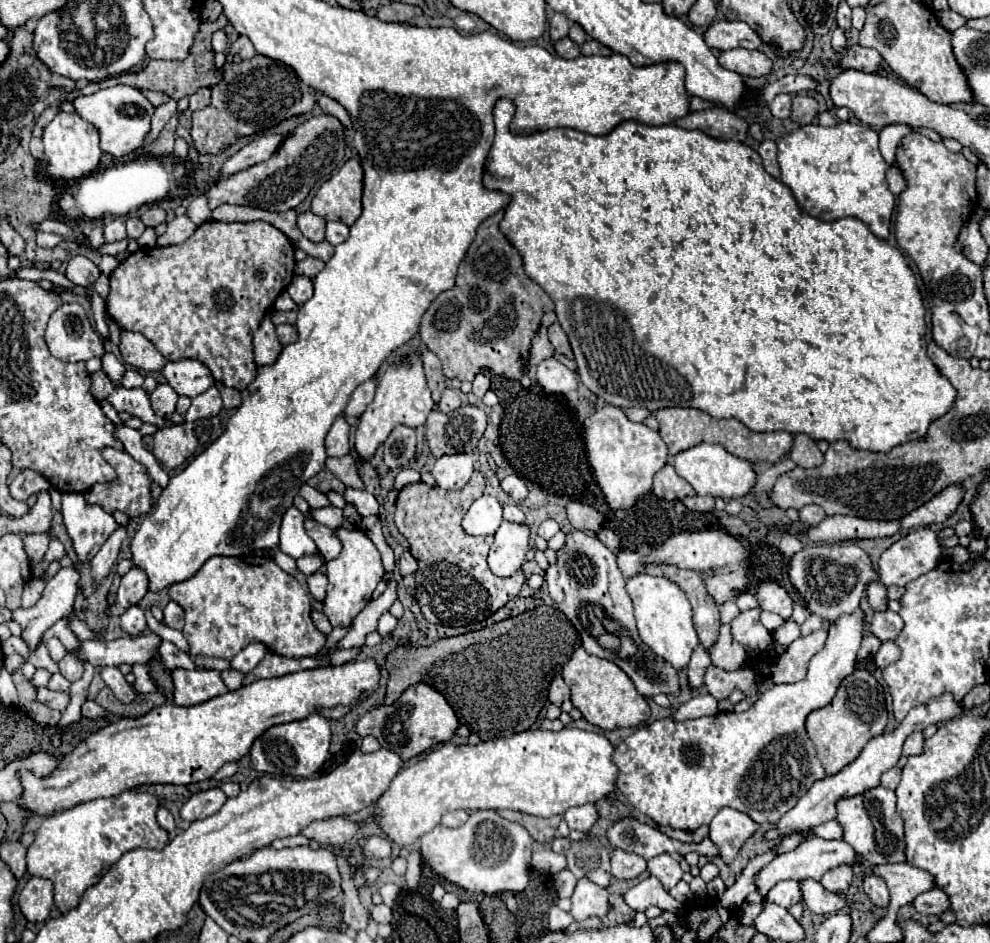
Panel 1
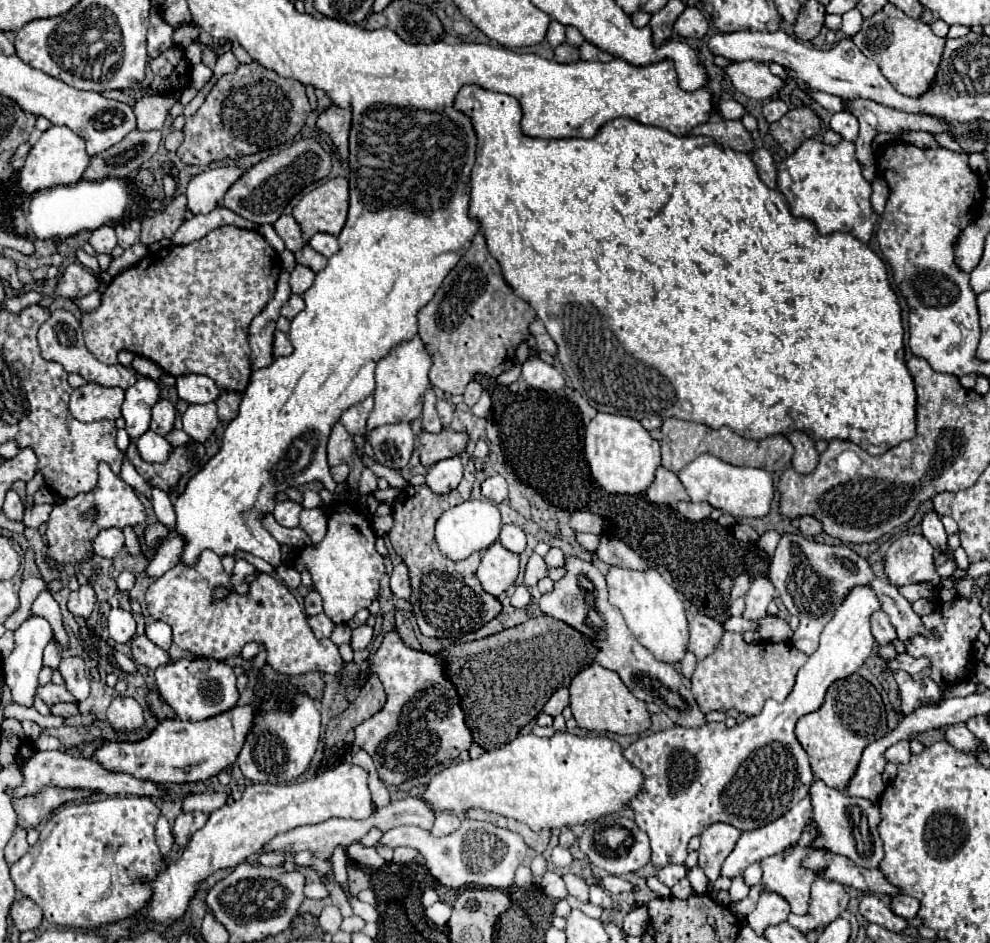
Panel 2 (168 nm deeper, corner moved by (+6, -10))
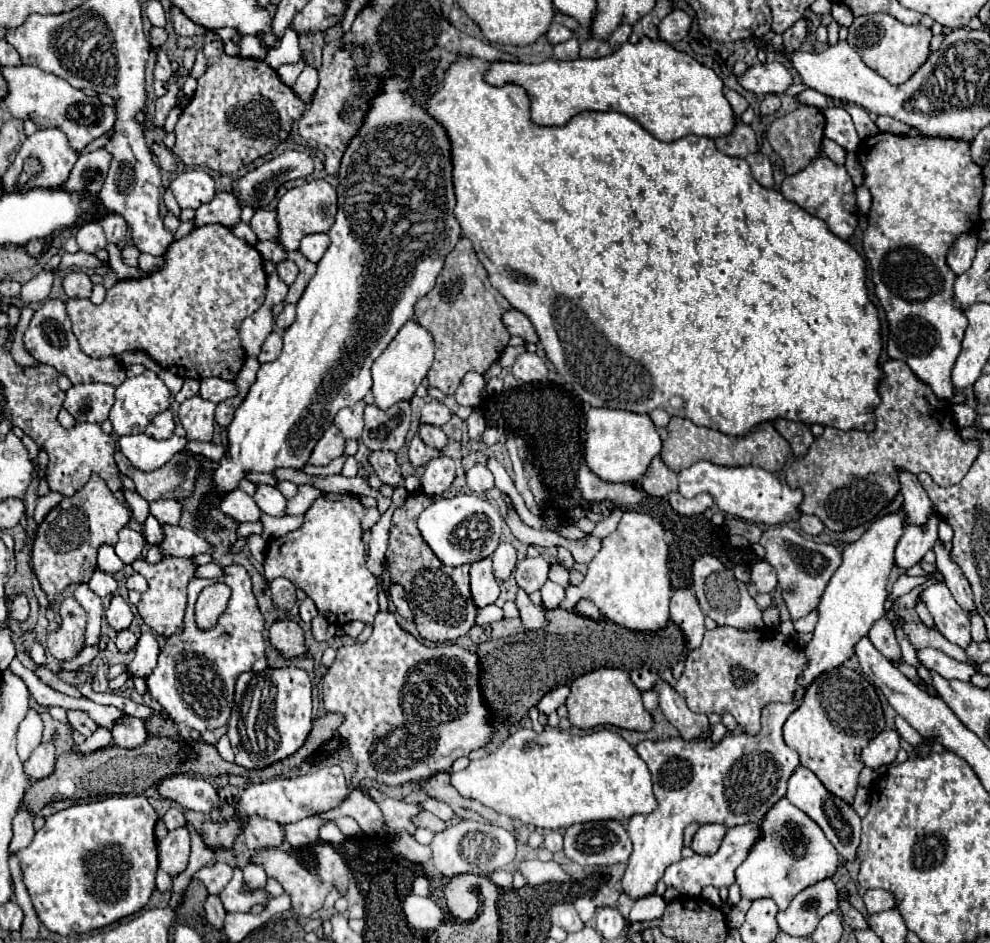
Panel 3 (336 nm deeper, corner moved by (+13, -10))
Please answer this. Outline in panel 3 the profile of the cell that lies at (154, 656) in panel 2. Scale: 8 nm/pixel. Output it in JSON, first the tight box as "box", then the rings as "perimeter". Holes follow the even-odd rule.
{"box":[117,630,137,654],"perimeter":[[[121,630],[121,632],[117,634],[117,648],[119,648],[119,652],[127,654],[127,652],[131,652],[135,646],[137,646],[137,636],[135,636],[131,630]]]}

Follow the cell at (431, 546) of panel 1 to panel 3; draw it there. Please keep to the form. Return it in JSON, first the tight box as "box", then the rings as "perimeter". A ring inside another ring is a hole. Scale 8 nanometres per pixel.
{"box":[385,492,479,642],"perimeter":[[[409,492],[403,506],[393,512],[389,548],[385,552],[385,560],[389,562],[391,580],[405,588],[405,598],[413,610],[413,622],[421,638],[431,642],[453,642],[471,630],[479,608],[475,606],[469,590],[469,564],[457,568],[441,564],[439,558],[423,540],[423,536],[419,534],[417,528],[419,514],[435,500],[437,498],[427,496],[425,492],[417,494]]]}

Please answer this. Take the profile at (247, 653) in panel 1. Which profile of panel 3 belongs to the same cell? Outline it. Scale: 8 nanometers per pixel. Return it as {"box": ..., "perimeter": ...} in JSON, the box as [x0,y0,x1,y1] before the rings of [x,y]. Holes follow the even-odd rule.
{"box":[197,564,223,578],"perimeter":[[[205,564],[205,566],[197,568],[197,576],[199,578],[221,578],[223,568],[219,564]]]}

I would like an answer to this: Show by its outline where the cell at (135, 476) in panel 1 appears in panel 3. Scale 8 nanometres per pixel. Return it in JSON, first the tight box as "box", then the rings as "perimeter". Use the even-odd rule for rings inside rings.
{"box":[33,474,131,600],"perimeter":[[[99,474],[73,496],[63,498],[49,516],[39,524],[33,544],[33,570],[41,582],[41,588],[53,600],[65,586],[75,582],[87,582],[97,570],[97,548],[101,544],[115,544],[117,532],[131,520],[129,508],[119,502]]]}

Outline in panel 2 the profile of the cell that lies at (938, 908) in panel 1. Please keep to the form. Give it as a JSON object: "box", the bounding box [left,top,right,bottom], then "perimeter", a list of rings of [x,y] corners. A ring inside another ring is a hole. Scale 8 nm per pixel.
{"box":[890,894,918,918],"perimeter":[[[896,894],[892,896],[890,900],[890,908],[894,914],[898,916],[904,916],[904,918],[914,918],[916,912],[918,912],[918,900],[916,898],[910,898],[906,894]]]}

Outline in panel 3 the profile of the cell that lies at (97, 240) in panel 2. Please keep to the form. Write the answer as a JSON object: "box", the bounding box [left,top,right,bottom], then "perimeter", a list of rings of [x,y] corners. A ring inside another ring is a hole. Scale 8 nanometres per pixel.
{"box":[75,222,107,254],"perimeter":[[[89,222],[89,224],[81,226],[75,238],[77,238],[79,248],[85,250],[85,252],[91,252],[91,254],[95,254],[97,250],[101,250],[101,248],[107,246],[103,228],[99,226],[99,222]]]}

